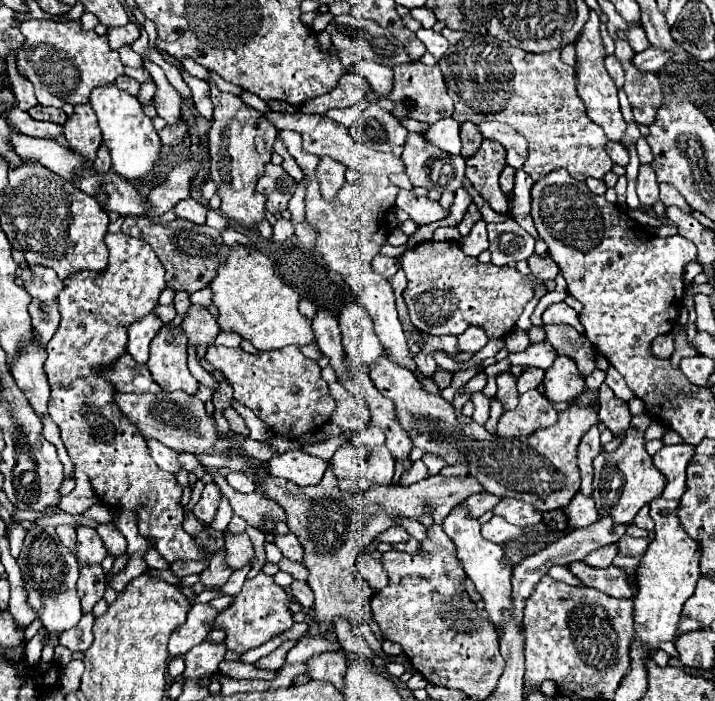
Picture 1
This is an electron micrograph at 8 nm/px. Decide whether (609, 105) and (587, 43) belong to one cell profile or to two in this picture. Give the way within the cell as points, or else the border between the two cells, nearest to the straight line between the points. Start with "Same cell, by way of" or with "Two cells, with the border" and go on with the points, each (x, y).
Same cell, by way of (596, 94)

